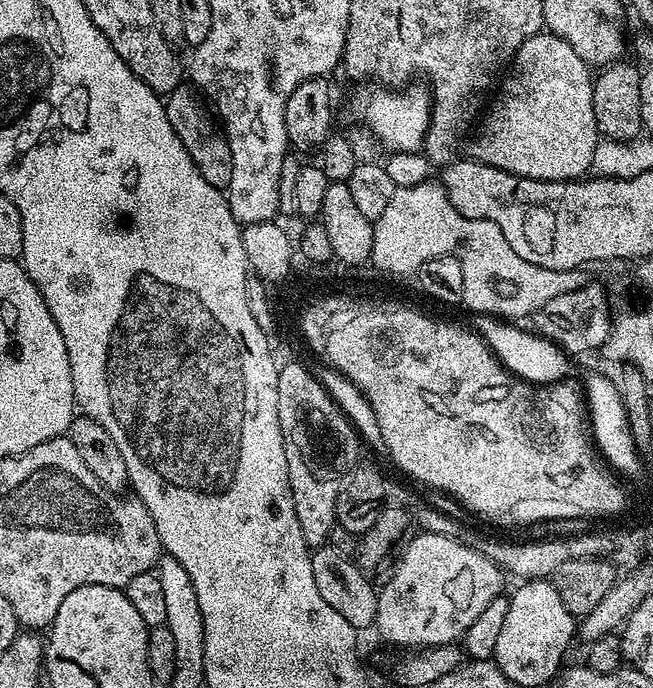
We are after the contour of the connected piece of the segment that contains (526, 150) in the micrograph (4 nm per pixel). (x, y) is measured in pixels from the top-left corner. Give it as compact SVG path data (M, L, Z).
M542 30L537 36L522 42L514 57L514 67L507 75L503 77L504 85L503 80L499 85L501 96L487 105L474 135L467 141L467 155L486 166L494 166L531 180L581 179L587 173L584 171L592 168L598 139L592 97L593 69L582 58L578 58L578 54L574 54L574 46L570 46L570 42Z

